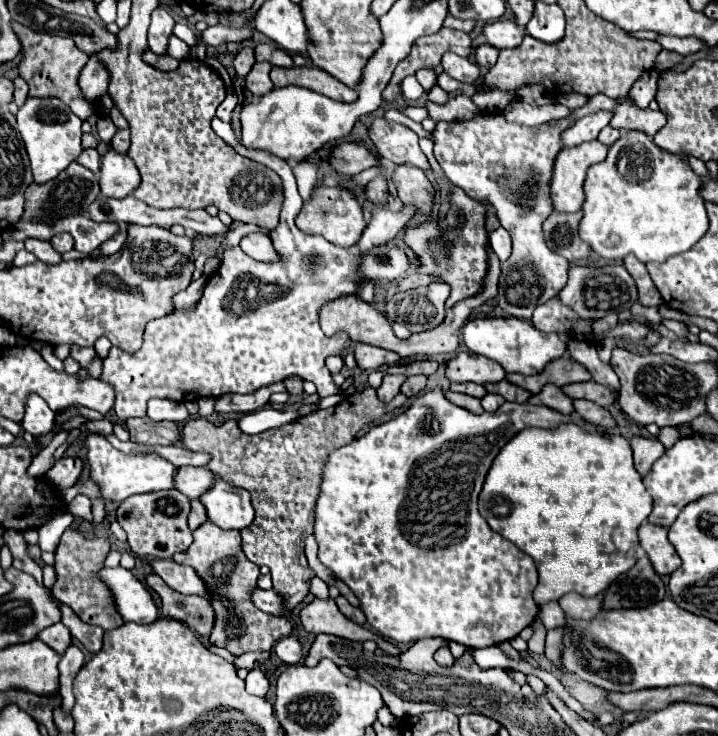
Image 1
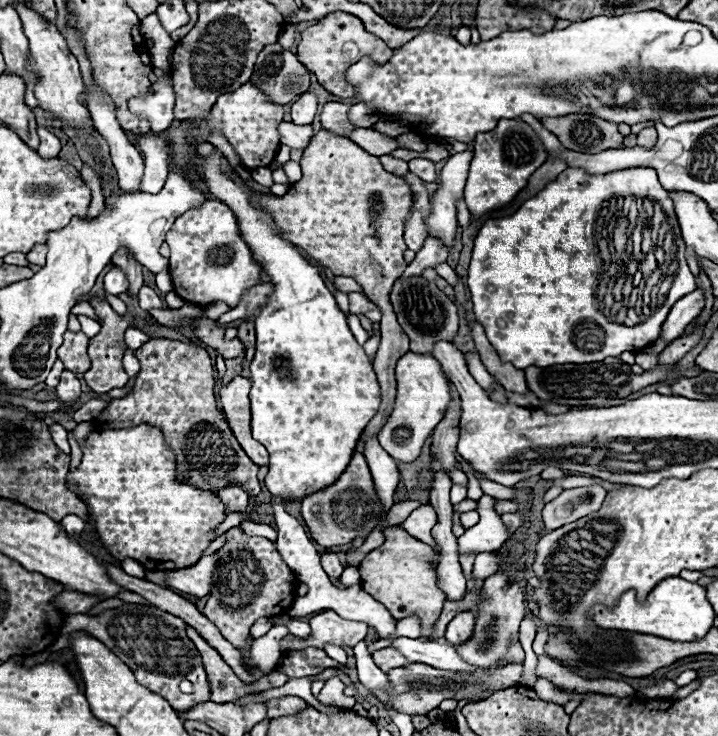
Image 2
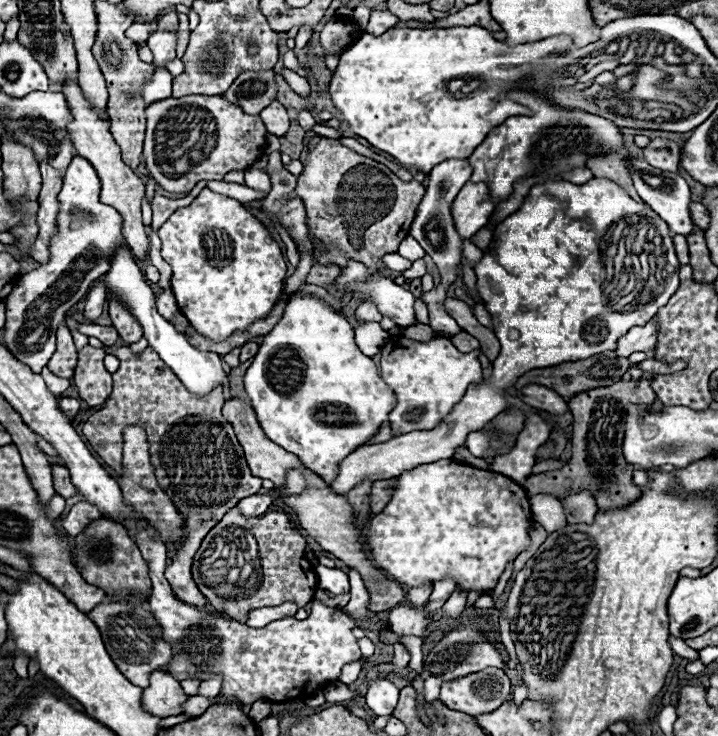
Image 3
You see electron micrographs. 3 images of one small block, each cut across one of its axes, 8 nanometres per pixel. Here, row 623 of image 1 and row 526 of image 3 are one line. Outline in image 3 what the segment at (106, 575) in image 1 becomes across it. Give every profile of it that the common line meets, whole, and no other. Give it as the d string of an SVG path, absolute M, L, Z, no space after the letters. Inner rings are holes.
M146 520L136 522L134 540L150 568L150 612L158 620L164 640L174 648L168 670L176 680L210 680L212 676L222 676L222 688L218 694L220 702L238 702L242 706L260 698L286 702L298 696L310 698L328 682L338 680L344 664L362 658L356 636L352 634L356 620L340 608L324 606L318 602L316 595L311 600L312 609L306 620L288 616L274 620L264 628L248 628L238 620L226 618L214 610L200 610L192 604L184 604L174 596L168 580L164 578L168 550L158 538L158 532L154 532Z

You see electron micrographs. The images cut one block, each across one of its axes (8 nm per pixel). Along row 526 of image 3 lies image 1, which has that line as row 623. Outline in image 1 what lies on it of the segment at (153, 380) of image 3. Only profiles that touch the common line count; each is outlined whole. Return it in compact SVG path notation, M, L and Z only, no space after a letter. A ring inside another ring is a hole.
M158 574L146 578L148 586L160 596L162 600L162 614L166 618L174 618L178 622L188 624L196 634L208 636L214 624L214 610L204 596L186 596L174 592Z

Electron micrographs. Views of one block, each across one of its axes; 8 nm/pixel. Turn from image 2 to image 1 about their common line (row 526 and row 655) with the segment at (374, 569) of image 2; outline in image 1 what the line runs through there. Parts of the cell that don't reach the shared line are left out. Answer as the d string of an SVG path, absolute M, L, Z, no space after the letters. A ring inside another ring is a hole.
M314 598L314 602L302 610L300 620L302 620L302 626L308 632L314 632L314 634L326 632L326 634L334 634L334 636L340 636L340 638L346 638L346 640L354 640L354 642L372 640L388 656L402 654L392 642L388 642L380 634L376 634L376 632L372 632L372 630L348 620L346 616L342 616L342 612L338 610L338 606L336 606L336 602L332 598L328 598L328 600Z

